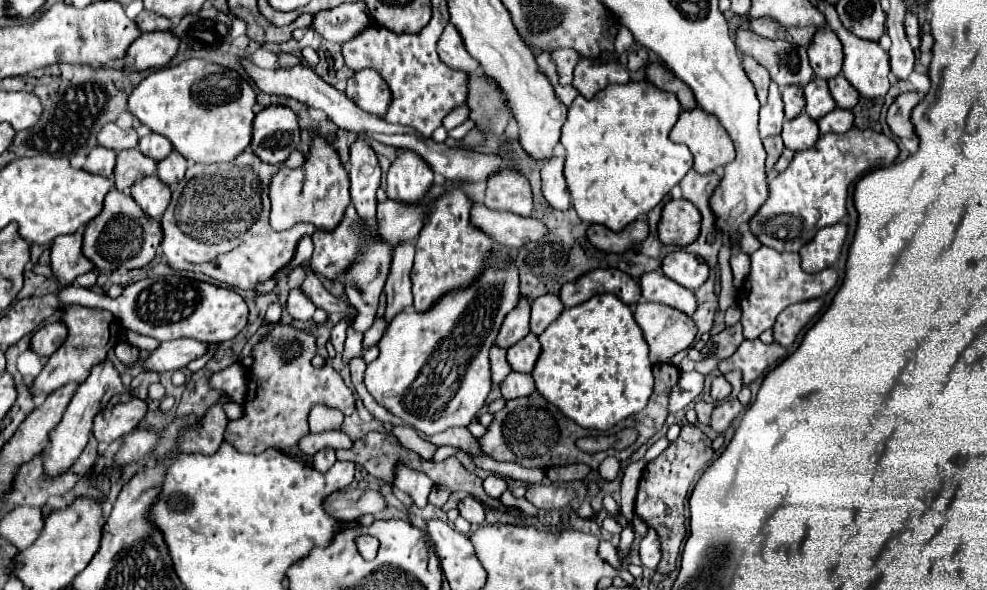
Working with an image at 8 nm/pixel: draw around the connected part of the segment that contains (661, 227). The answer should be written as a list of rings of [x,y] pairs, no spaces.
[[[670,199],[662,209],[662,219],[658,223],[658,239],[664,245],[690,245],[700,233],[700,213],[686,199]]]

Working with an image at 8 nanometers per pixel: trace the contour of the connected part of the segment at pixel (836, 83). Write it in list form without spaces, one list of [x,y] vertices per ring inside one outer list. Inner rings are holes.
[[[842,75],[832,77],[832,79],[828,81],[828,87],[830,87],[830,95],[834,97],[834,101],[836,101],[836,105],[838,105],[840,109],[852,109],[852,107],[858,103],[858,93],[856,93],[856,89],[854,89]]]

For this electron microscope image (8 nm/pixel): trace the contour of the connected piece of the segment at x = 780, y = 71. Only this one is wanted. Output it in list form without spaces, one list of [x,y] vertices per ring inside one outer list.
[[[738,29],[736,43],[744,51],[744,55],[754,57],[760,65],[766,67],[770,71],[772,81],[776,81],[780,87],[784,85],[804,87],[814,75],[808,63],[806,47],[762,39],[750,29]]]

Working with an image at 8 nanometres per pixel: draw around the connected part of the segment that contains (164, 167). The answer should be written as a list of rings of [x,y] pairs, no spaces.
[[[172,151],[166,159],[158,161],[158,171],[156,171],[156,175],[158,175],[166,185],[172,185],[172,183],[176,183],[176,181],[180,181],[180,179],[184,177],[184,171],[186,171],[186,159],[184,159],[180,153]]]

